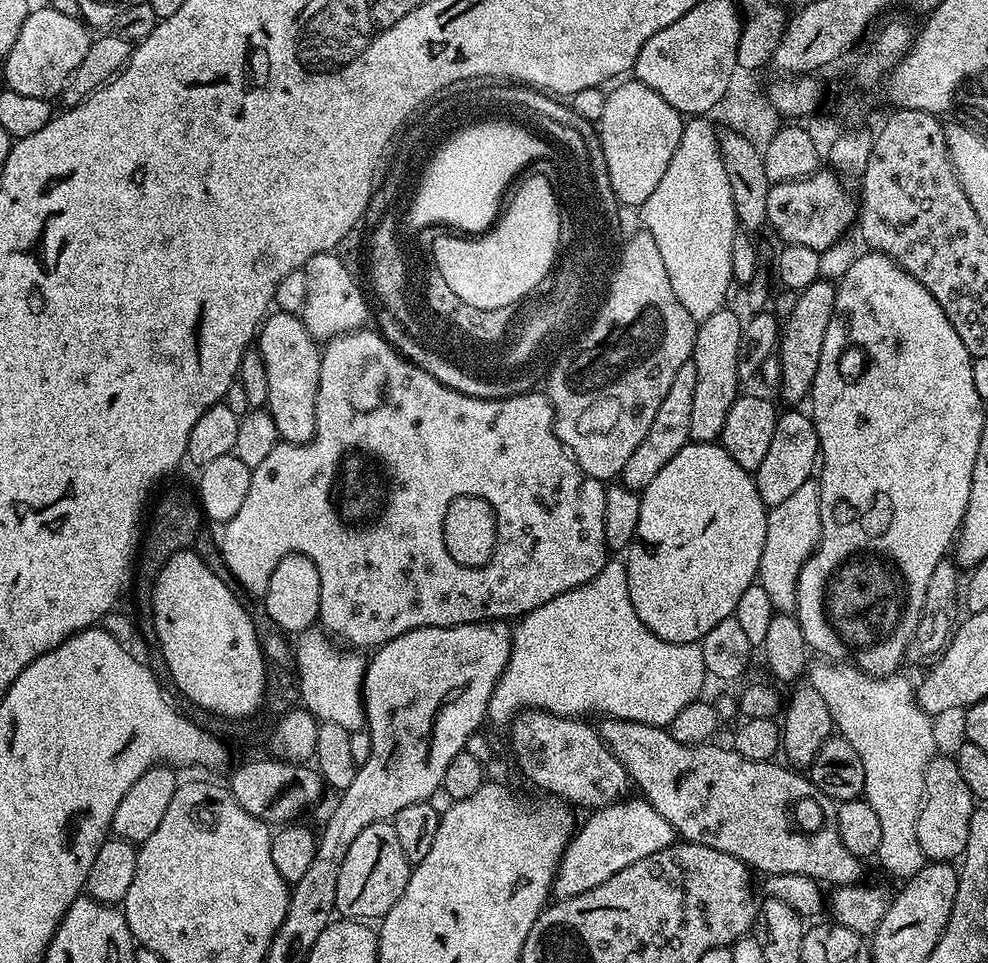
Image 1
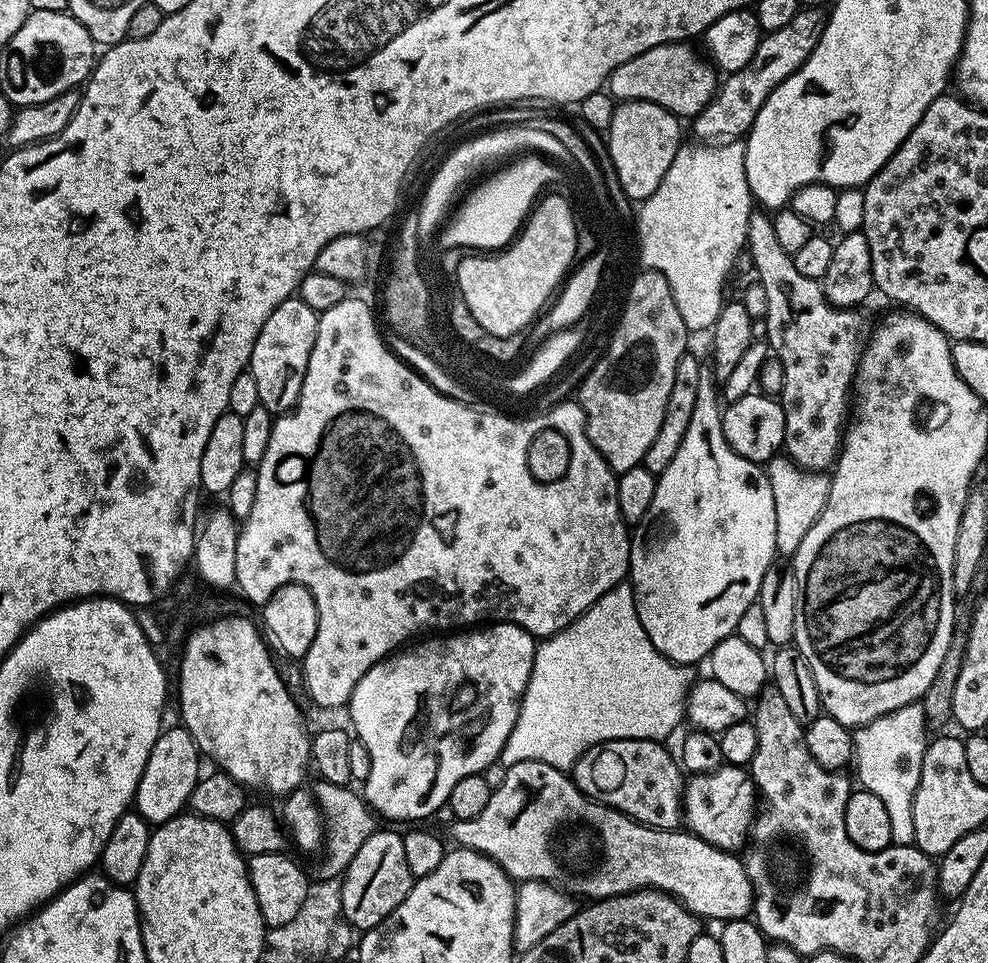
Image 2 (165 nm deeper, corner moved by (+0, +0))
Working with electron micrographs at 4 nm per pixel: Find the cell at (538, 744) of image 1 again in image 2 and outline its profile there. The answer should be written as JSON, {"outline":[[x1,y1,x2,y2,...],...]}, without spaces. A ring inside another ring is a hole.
{"outline":[[611,740,596,744,583,752,578,762,570,769,572,780,592,800,610,806,632,820,651,828,661,828,667,832,679,829,684,814,685,773,677,757,664,749,665,745,658,740]]}

